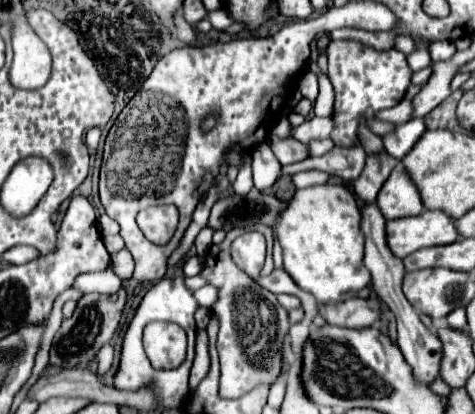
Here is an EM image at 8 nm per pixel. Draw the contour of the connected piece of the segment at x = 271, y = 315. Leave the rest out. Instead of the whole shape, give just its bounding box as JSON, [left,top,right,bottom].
[200,224,288,398]

